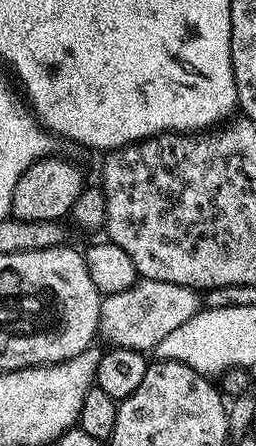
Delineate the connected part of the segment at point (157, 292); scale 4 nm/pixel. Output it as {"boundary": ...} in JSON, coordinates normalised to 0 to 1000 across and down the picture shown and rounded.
{"boundary":[[[551,623],[500,652],[418,659],[395,684],[387,749],[434,776],[547,789],[598,785],[645,751],[727,724],[781,691],[777,655],[703,637]]]}

